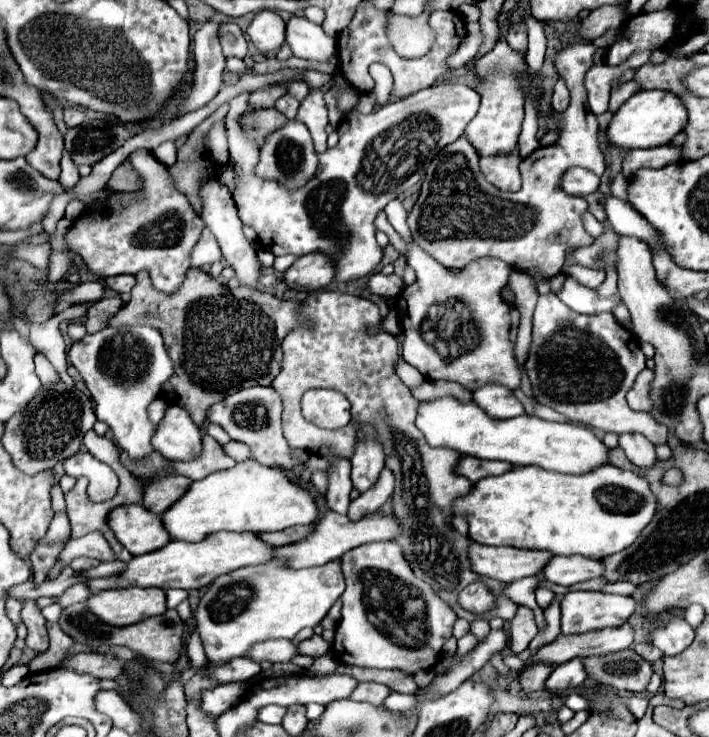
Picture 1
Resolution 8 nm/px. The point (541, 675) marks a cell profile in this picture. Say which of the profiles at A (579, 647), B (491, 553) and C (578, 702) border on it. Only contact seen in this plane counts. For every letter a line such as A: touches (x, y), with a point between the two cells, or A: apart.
A: touches (544, 660)
B: apart
C: apart

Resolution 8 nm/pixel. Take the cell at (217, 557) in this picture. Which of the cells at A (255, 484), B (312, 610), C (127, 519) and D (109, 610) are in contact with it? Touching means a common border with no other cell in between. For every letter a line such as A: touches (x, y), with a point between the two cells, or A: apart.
A: touches (213, 533)
B: touches (235, 569)
C: touches (152, 551)
D: touches (129, 587)

